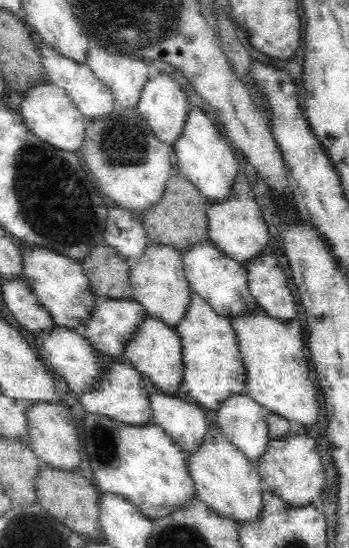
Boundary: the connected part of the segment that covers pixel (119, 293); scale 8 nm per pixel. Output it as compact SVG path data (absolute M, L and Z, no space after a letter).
M93 246L80 260L83 273L89 280L92 293L97 298L115 297L117 300L131 300L133 289L130 288L129 262L113 247Z

